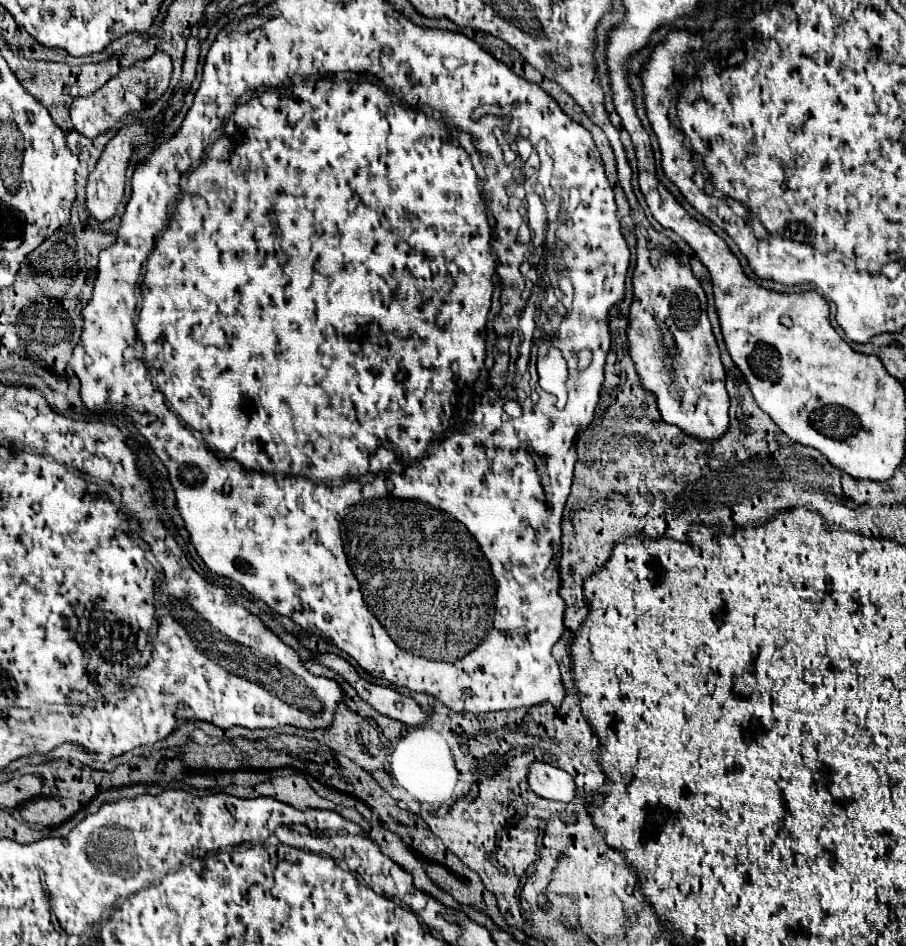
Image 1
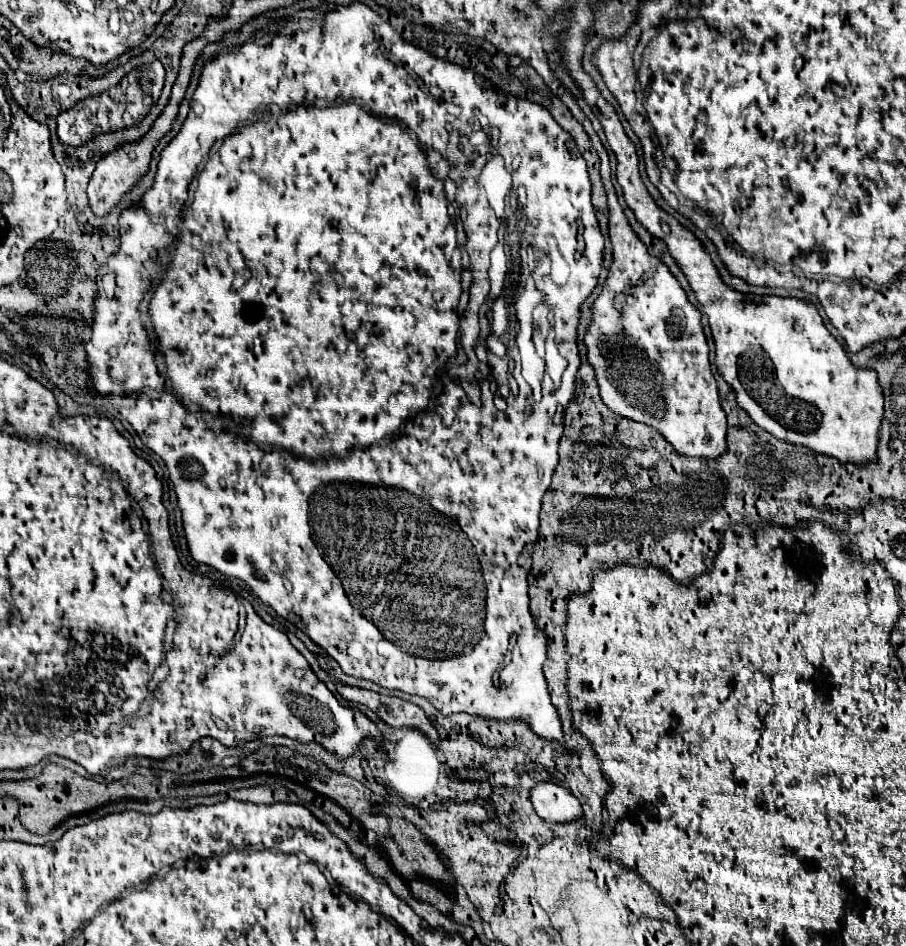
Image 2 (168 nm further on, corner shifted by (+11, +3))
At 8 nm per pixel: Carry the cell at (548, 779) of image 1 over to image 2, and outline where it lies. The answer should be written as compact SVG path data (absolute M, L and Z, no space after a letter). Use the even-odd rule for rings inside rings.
M540 782L530 794L536 814L548 824L568 824L582 816L580 802L558 784Z

